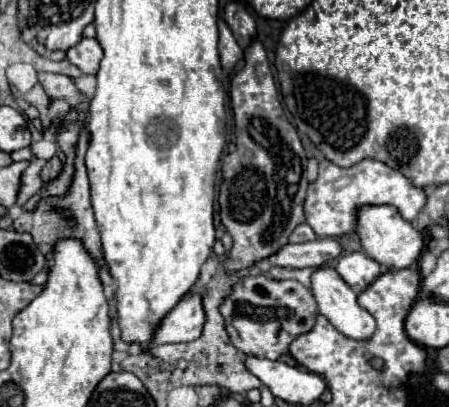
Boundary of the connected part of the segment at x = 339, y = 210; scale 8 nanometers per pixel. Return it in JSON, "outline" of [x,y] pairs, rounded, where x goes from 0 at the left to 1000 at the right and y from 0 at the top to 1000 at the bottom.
{"outline":[[[813,388],[777,413],[759,413],[733,393],[710,398],[710,437],[688,452],[679,486],[679,541],[706,580],[764,580],[791,565],[791,516],[804,501],[871,501],[902,541],[924,541],[951,501],[947,462],[929,462],[889,418],[857,398]]]}

